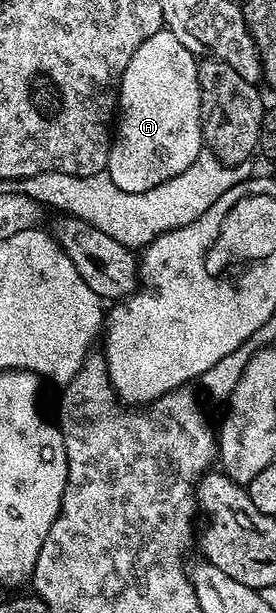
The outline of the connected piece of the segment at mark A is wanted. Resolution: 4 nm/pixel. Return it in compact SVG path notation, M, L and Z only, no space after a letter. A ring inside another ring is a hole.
M165 28L154 32L126 64L118 87L118 121L107 174L123 192L146 192L190 167L204 146L197 55Z

